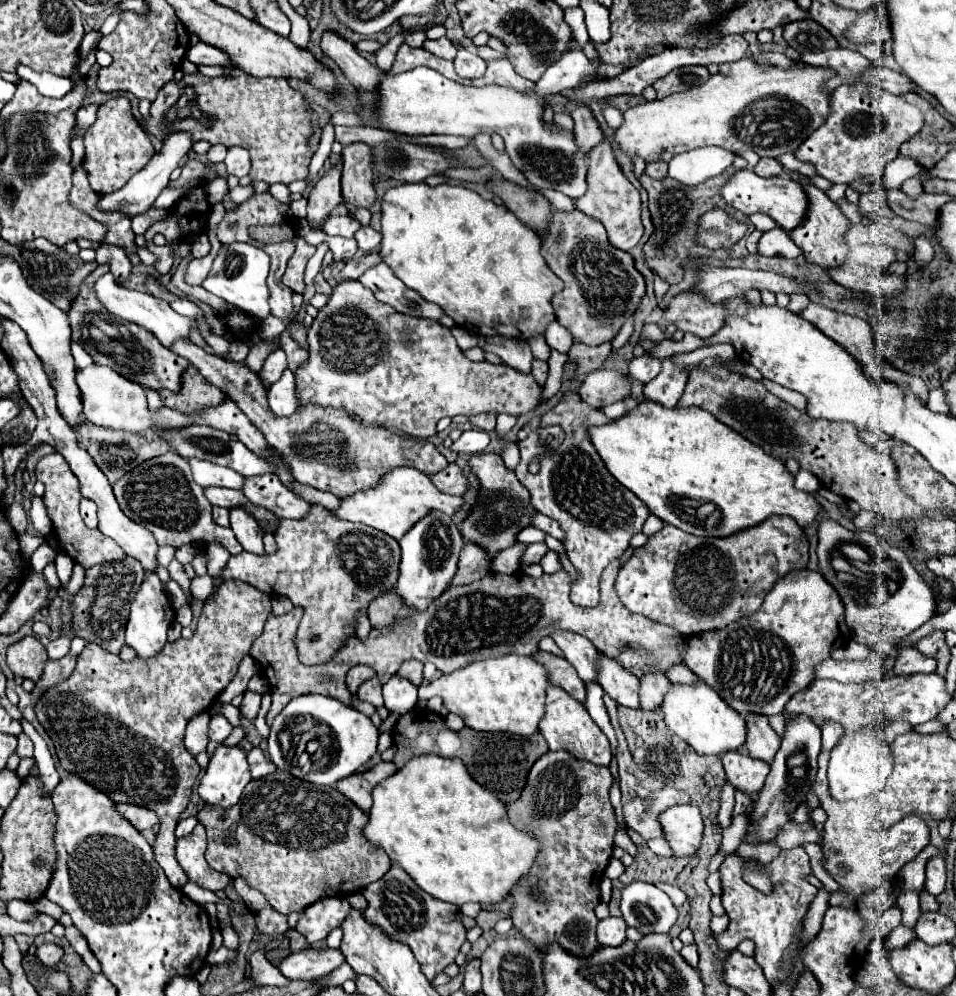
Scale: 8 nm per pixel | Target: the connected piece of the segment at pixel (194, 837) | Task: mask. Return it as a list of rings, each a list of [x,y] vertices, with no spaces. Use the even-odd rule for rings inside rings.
[[[197,824],[193,828],[193,834],[177,840],[177,848],[175,848],[177,850],[177,862],[185,870],[189,882],[195,882],[195,884],[199,884],[199,886],[203,886],[205,890],[211,890],[211,892],[223,890],[223,888],[229,886],[231,876],[221,874],[207,864],[205,848],[207,848],[205,826]]]

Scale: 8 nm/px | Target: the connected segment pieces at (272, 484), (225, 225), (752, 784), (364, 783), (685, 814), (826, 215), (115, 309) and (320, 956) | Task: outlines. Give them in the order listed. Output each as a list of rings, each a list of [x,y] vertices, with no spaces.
[[[275,474],[247,478],[243,494],[255,506],[273,510],[277,518],[303,518],[309,510],[309,504],[297,498],[285,484],[281,484]]]
[[[255,192],[247,202],[225,212],[223,220],[217,224],[219,242],[257,242],[247,234],[247,226],[261,224],[273,226],[277,222],[287,222],[291,218],[291,208],[275,200],[269,192]]]
[[[731,750],[729,754],[723,754],[723,768],[725,768],[727,780],[735,788],[745,790],[747,794],[761,790],[769,774],[767,762],[761,762],[759,758],[749,758],[749,754],[741,750]]]
[[[379,762],[375,764],[371,770],[353,774],[349,778],[341,778],[341,782],[337,782],[337,790],[341,794],[345,794],[353,804],[357,804],[361,810],[369,810],[371,808],[371,790],[377,782],[381,782],[383,778],[391,776],[397,770],[397,766],[393,762]]]
[[[695,804],[671,806],[661,812],[663,838],[669,842],[675,856],[695,854],[701,846],[703,820]]]
[[[803,182],[803,190],[807,194],[807,212],[805,212],[803,222],[789,232],[791,240],[803,250],[805,258],[811,264],[817,264],[821,268],[833,268],[833,266],[843,264],[847,260],[847,244],[843,240],[843,234],[849,228],[849,220],[841,214],[837,204],[831,202],[823,190],[815,188],[809,182]]]
[[[111,272],[103,274],[103,276],[95,282],[93,290],[95,290],[99,302],[101,302],[113,316],[143,326],[145,330],[149,330],[151,334],[155,334],[163,346],[171,346],[173,340],[183,338],[183,336],[189,336],[189,330],[195,326],[195,320],[185,318],[185,316],[179,316],[165,300],[159,300],[159,298],[147,294],[147,292],[137,292],[137,290],[131,290],[131,288],[127,288],[127,286],[117,284],[117,280],[113,278]]]
[[[309,948],[291,952],[277,964],[277,968],[291,980],[315,980],[323,974],[329,974],[343,962],[345,956],[339,952],[339,948]]]

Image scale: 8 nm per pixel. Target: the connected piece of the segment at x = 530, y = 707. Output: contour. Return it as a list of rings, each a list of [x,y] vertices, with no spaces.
[[[505,654],[499,658],[473,662],[461,670],[439,676],[429,686],[419,686],[419,698],[441,696],[447,710],[461,716],[473,730],[531,736],[545,712],[543,706],[547,684],[547,670],[539,662],[529,656]]]

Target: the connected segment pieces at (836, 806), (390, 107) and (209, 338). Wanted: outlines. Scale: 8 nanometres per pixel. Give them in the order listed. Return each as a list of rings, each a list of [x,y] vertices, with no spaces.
[[[829,752],[819,754],[819,772],[815,782],[811,784],[811,792],[819,798],[821,808],[827,812],[827,822],[825,822],[825,840],[829,840],[835,848],[839,848],[839,854],[831,854],[829,850],[825,852],[825,866],[829,874],[841,884],[841,888],[863,894],[871,890],[879,878],[891,876],[895,878],[899,868],[907,862],[911,862],[927,844],[929,844],[929,828],[923,818],[917,818],[917,814],[907,814],[905,820],[899,820],[887,830],[881,832],[859,832],[859,820],[851,816],[851,800],[837,802],[829,798],[829,782],[827,782],[827,762],[829,762]]]
[[[579,48],[569,50],[557,62],[553,62],[547,72],[537,82],[533,96],[517,98],[517,92],[503,86],[461,86],[431,68],[413,68],[401,74],[381,74],[377,88],[375,108],[367,108],[357,98],[357,116],[363,122],[375,122],[383,130],[393,130],[399,134],[457,134],[473,138],[479,132],[501,134],[505,140],[507,154],[513,164],[527,176],[527,180],[539,188],[553,188],[567,194],[571,200],[579,198],[587,190],[587,156],[575,154],[577,146],[571,134],[559,132],[557,126],[547,126],[543,122],[543,98],[547,94],[573,88],[583,80],[597,80],[599,66],[593,64]]]
[[[199,322],[199,328],[201,328],[201,334],[203,334],[205,342],[215,350],[215,354],[225,356],[225,354],[229,352],[229,346],[231,346],[231,344],[229,344],[223,336],[213,336],[213,332],[209,332],[211,328],[209,328],[207,324],[203,324],[203,322]]]

